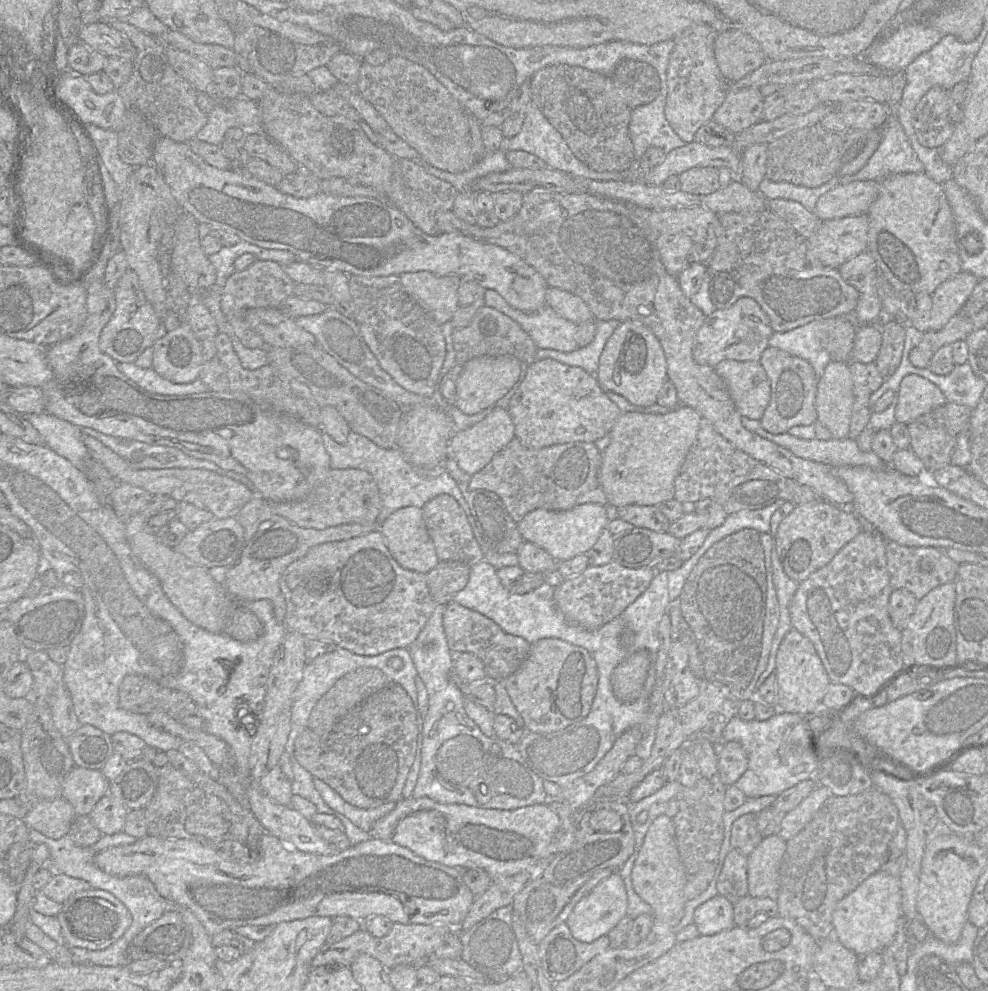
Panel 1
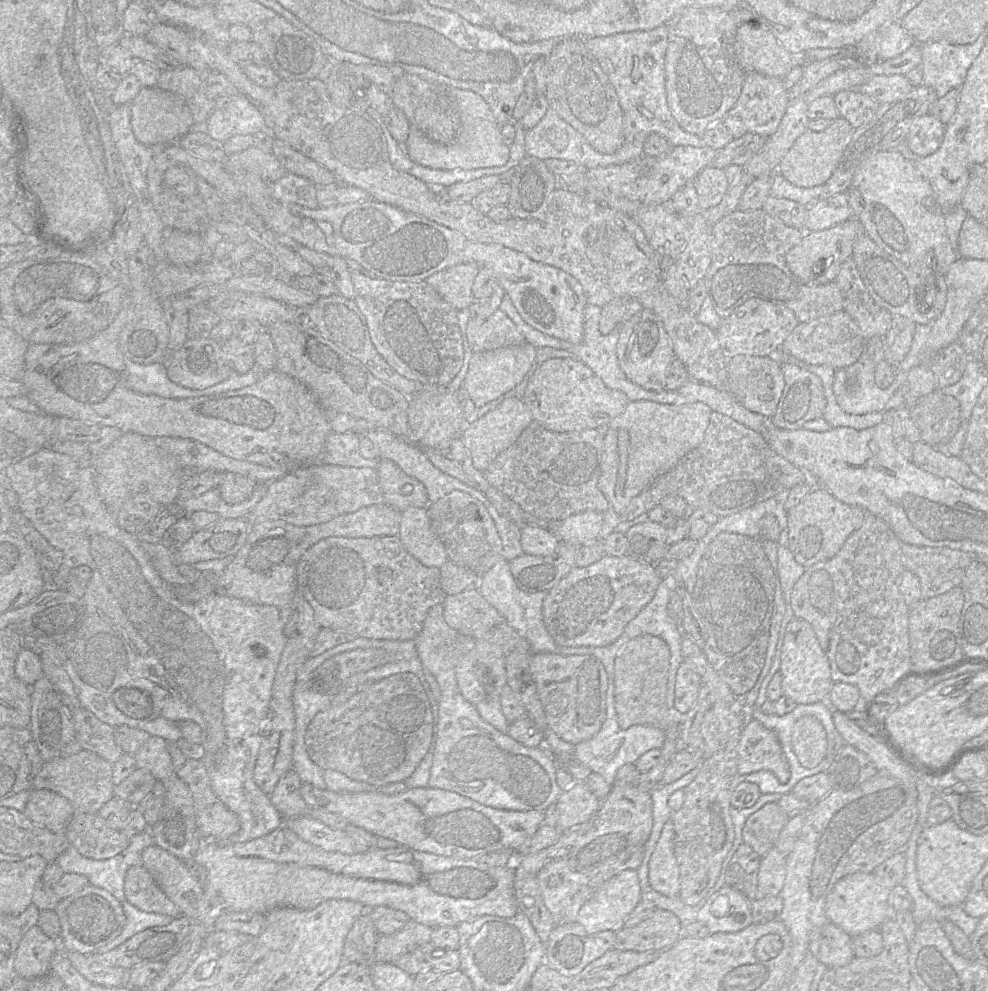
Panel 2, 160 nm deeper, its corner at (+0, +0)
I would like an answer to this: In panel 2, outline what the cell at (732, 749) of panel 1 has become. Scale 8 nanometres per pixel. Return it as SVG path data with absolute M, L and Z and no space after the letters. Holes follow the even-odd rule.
M754 718L741 732L737 769L741 776L767 770L781 783L788 782L791 776L789 763L776 733Z

